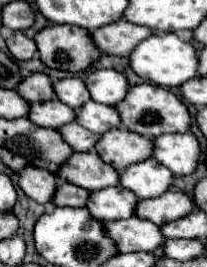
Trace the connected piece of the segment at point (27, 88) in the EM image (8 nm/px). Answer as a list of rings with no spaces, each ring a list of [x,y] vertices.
[[[31,73],[29,77],[25,77],[21,81],[21,85],[17,87],[21,97],[35,103],[35,101],[47,101],[55,97],[53,91],[53,83],[45,73]]]

